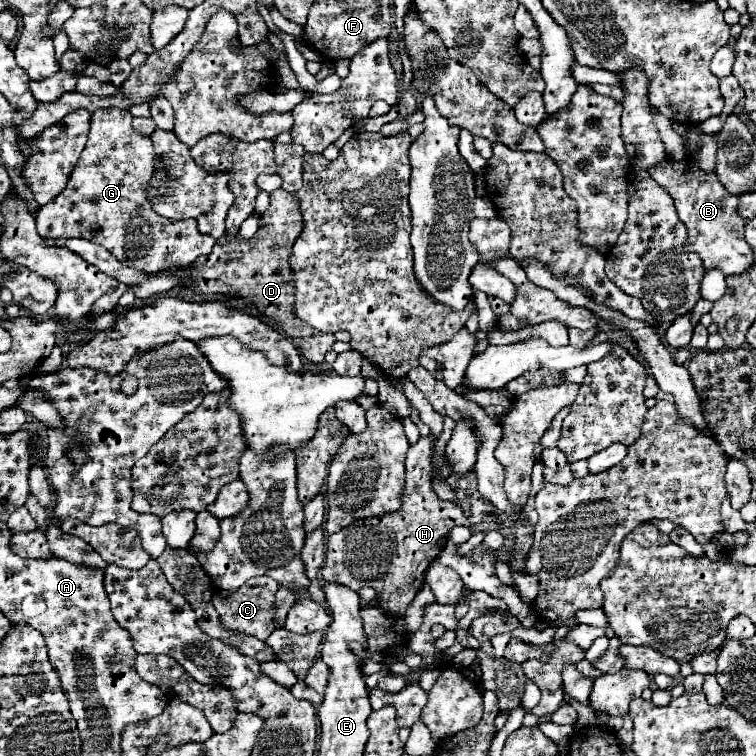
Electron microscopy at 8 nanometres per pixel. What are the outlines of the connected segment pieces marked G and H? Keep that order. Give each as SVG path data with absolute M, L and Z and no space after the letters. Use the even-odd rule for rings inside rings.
M97 109L91 115L91 129L87 145L69 177L69 183L61 195L43 205L37 211L37 233L41 237L81 237L103 245L109 249L123 265L133 265L145 273L161 273L173 267L191 265L199 255L211 253L215 239L199 233L195 221L169 221L157 213L145 199L145 185L153 175L155 149L149 135L143 135L133 129L133 117L127 109ZM131 253L147 253L145 257L135 257L131 261Z
M409 379L401 381L403 393L419 409L421 421L429 425L431 433L421 437L415 445L409 447L405 461L405 489L401 495L401 509L397 513L387 513L385 517L367 517L357 519L349 527L341 529L327 539L327 555L321 567L321 577L325 581L337 581L349 589L359 591L369 585L377 591L379 601L389 613L405 613L413 597L423 587L425 569L439 557L445 547L449 531L457 525L471 527L469 519L457 509L451 501L443 501L431 487L431 453L433 441L439 439L443 431L443 417L429 405L429 401L419 395L415 385Z

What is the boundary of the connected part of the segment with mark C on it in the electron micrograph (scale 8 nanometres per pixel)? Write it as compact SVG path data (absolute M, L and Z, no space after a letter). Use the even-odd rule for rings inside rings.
M253 577L249 579L241 589L233 591L233 593L225 593L225 591L217 591L211 597L213 607L217 609L223 625L231 631L245 631L247 635L253 635L261 641L267 641L267 637L271 635L271 631L275 631L279 625L275 623L275 593L279 589L279 583L271 577Z

